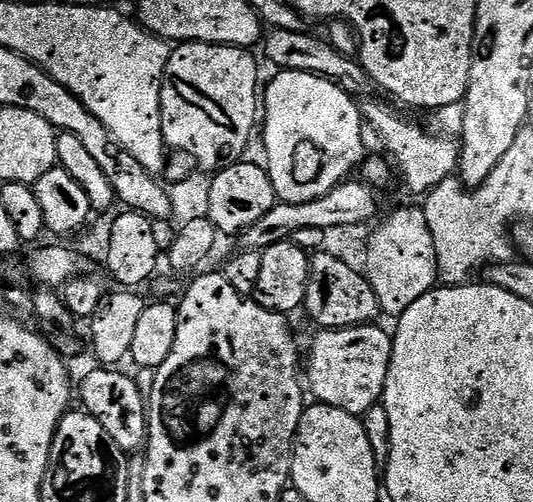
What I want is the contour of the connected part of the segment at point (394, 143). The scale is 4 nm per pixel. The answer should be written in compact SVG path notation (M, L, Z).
M364 98L360 102L360 113L364 122L377 133L386 151L393 157L392 162L399 171L406 185L419 197L431 192L433 187L444 182L445 179L454 176L458 170L460 144L456 139L460 136L464 127L464 117L467 107L464 102L450 104L438 112L437 117L441 127L447 135L433 135L415 123L411 123L393 113L385 104L373 99Z

